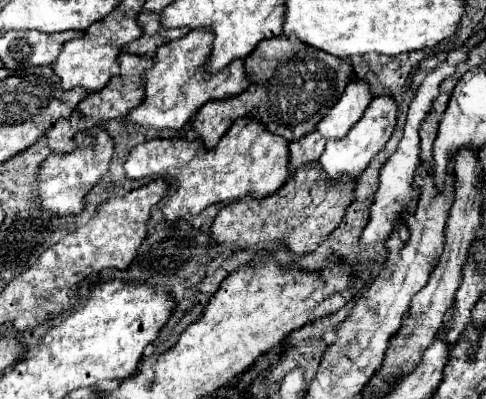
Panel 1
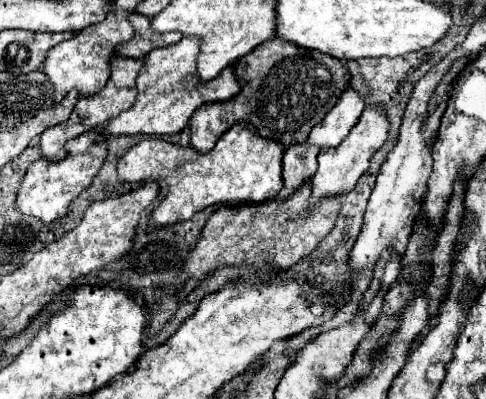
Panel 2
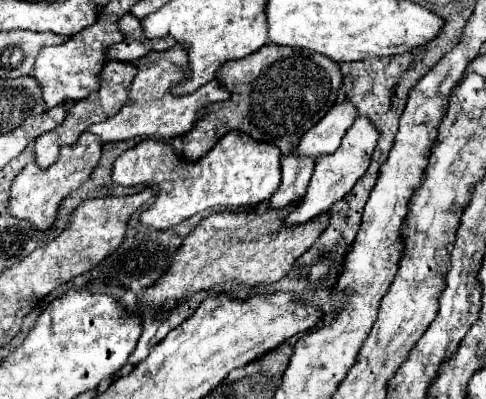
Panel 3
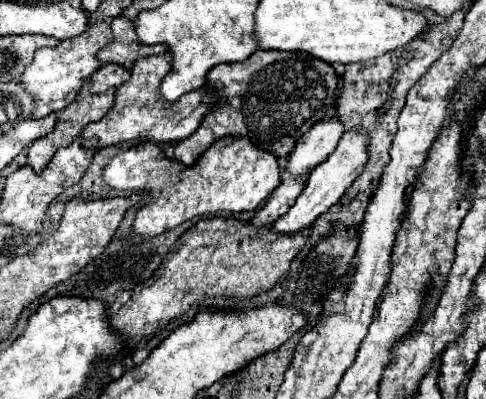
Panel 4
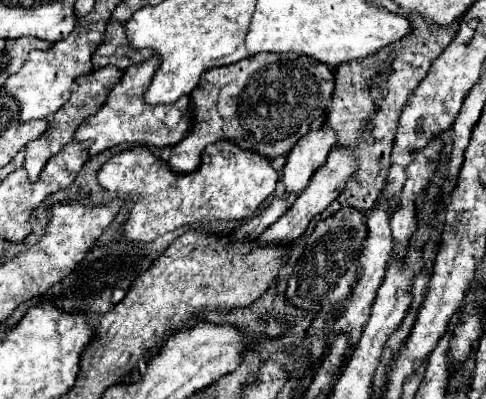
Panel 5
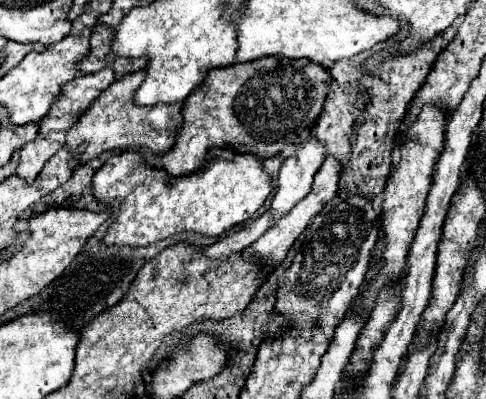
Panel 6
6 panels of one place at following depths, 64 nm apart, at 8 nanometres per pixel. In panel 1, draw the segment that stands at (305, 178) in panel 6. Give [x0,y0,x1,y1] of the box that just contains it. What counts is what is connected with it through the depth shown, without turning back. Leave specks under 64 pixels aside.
[316,80,370,140]

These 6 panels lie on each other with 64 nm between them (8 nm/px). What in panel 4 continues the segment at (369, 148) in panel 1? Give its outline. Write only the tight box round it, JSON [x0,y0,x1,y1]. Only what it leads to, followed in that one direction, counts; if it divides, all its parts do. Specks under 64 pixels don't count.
[272,132,368,234]

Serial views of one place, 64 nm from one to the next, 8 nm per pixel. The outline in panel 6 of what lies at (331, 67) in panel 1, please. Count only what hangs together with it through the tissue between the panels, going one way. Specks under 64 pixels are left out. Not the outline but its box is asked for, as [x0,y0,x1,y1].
[162,56,330,178]

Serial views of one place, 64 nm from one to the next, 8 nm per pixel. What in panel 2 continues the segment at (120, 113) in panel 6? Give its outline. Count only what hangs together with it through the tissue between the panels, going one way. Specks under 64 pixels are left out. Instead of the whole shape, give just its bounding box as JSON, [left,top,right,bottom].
[96,36,238,138]

